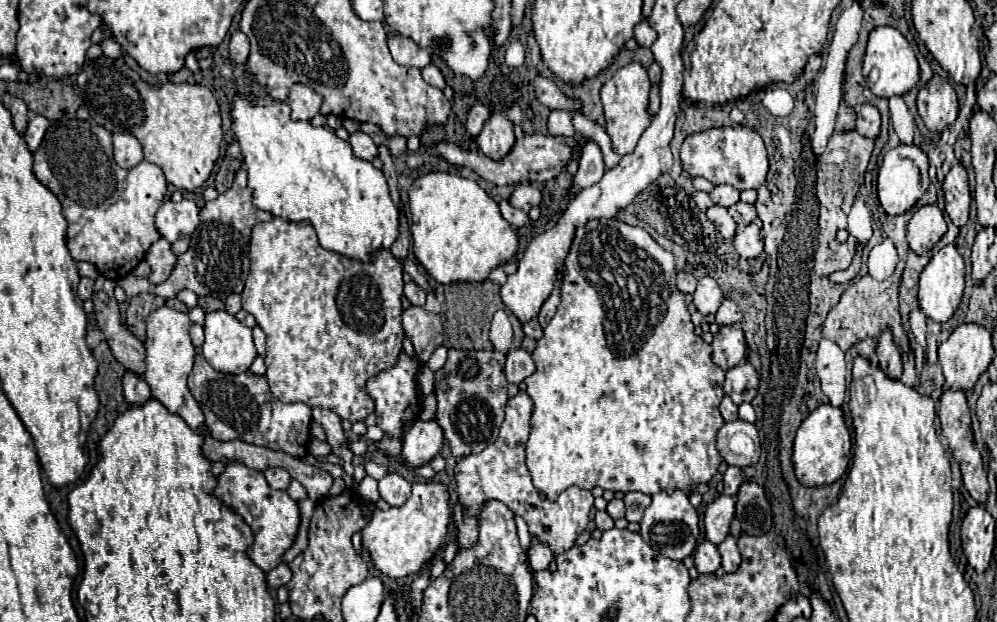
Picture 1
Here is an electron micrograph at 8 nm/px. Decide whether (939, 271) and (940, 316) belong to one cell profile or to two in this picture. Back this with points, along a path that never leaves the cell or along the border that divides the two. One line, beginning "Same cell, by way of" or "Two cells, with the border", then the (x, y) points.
Same cell, by way of (943, 294)

